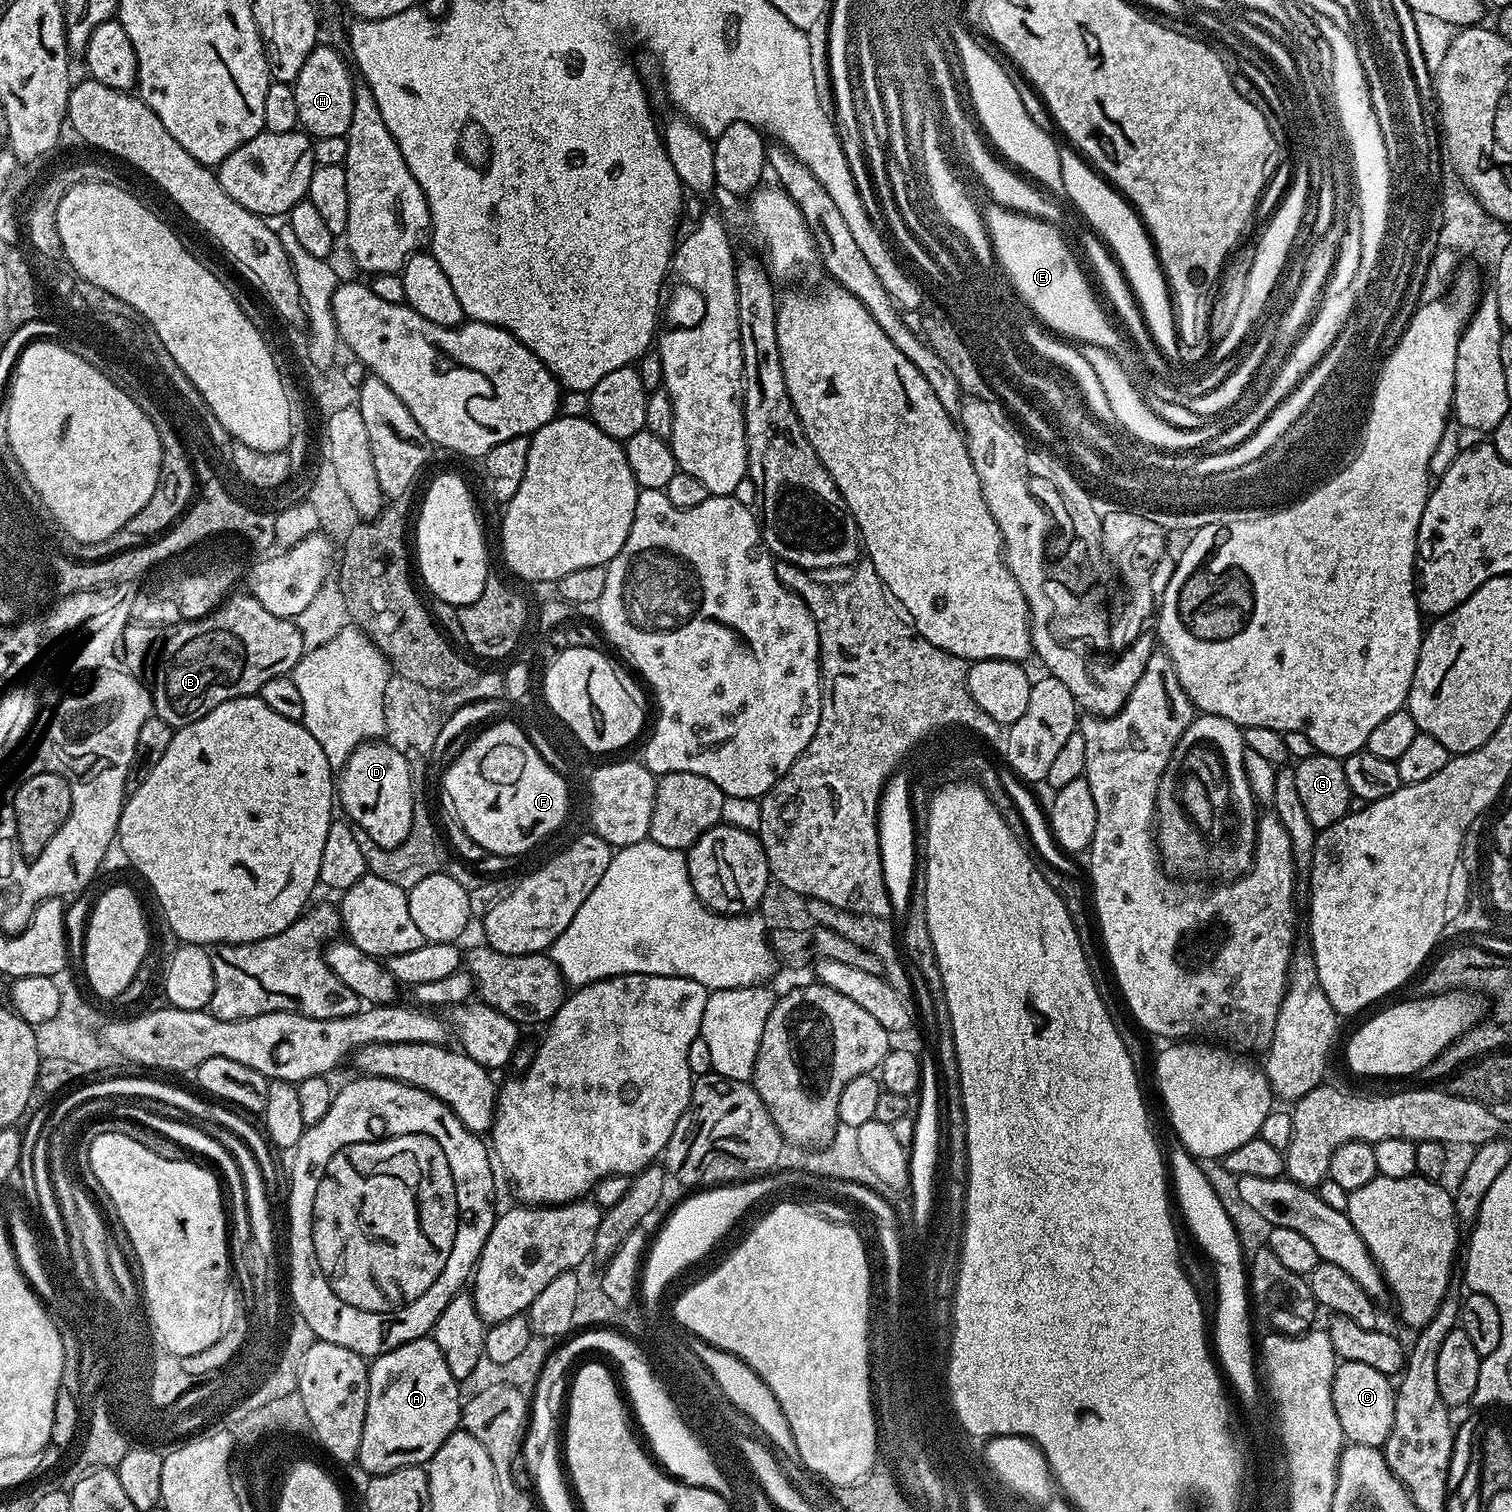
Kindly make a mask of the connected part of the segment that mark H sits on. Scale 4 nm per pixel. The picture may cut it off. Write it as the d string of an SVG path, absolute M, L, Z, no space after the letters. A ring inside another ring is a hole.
M332 46L313 48L310 58L306 58L306 66L302 66L294 81L299 127L312 138L347 137L350 130L350 114L354 112L354 72L349 61L344 61L336 52L339 51Z

